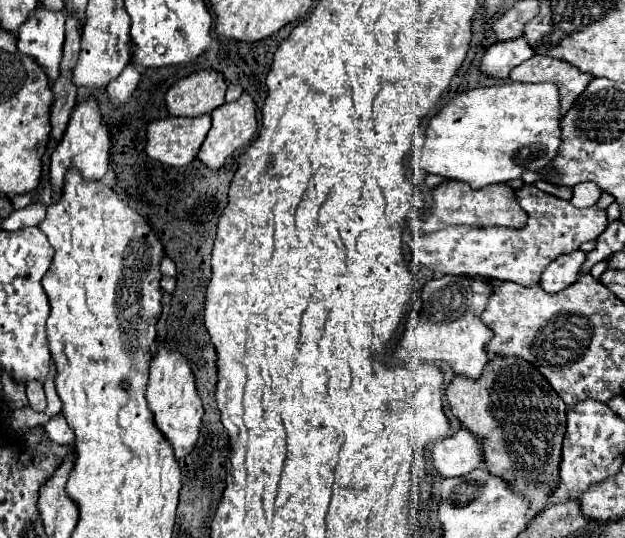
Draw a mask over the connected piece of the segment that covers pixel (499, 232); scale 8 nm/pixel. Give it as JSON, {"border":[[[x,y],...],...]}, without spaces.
{"border":[[[535,185],[521,187],[517,191],[517,199],[529,215],[529,221],[523,229],[455,225],[443,231],[417,235],[409,241],[415,259],[431,271],[439,273],[477,275],[533,287],[539,283],[543,271],[553,259],[579,249],[585,241],[595,241],[607,229],[607,211],[599,209],[597,205],[579,209],[571,201],[539,191]]]}

